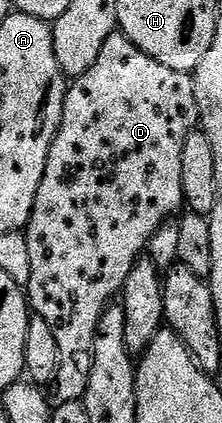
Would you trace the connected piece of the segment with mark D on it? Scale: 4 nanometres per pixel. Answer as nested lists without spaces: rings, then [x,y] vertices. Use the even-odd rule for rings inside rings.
[[[123,33],[106,37],[98,61],[86,73],[71,80],[64,98],[60,132],[54,137],[46,173],[42,185],[38,185],[38,197],[26,228],[30,241],[28,302],[34,314],[50,325],[58,341],[60,368],[54,384],[57,404],[83,400],[90,381],[94,337],[104,310],[115,300],[112,299],[115,295],[117,298],[123,292],[130,269],[147,252],[154,233],[181,214],[185,206],[182,149],[199,122],[193,76],[166,69],[166,65],[142,53]]]

